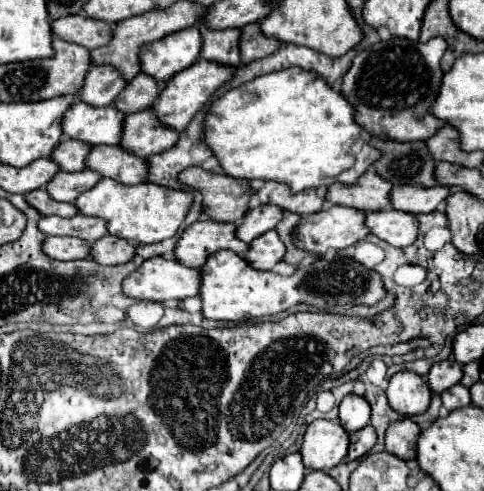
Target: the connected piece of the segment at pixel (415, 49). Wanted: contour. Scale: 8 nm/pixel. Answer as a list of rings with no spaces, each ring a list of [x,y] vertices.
[[[392,38],[388,42],[372,44],[356,54],[350,70],[342,78],[342,96],[354,106],[354,120],[366,132],[376,138],[388,138],[396,142],[426,140],[434,130],[442,128],[442,122],[434,122],[426,110],[438,94],[442,82],[440,58],[446,52],[442,38],[430,42],[410,42],[406,38]]]

